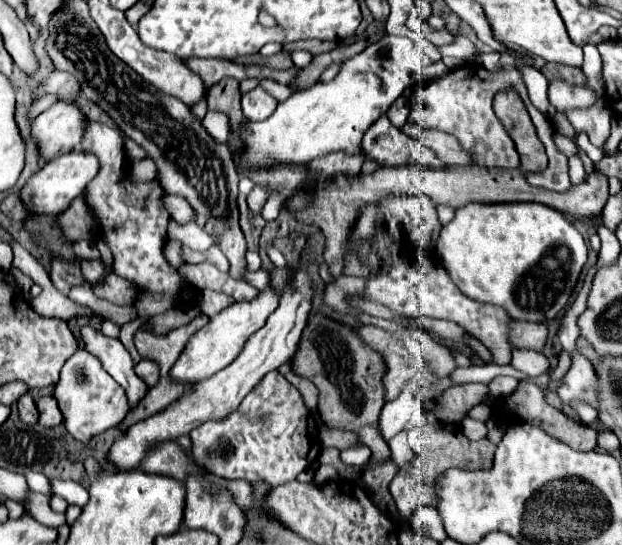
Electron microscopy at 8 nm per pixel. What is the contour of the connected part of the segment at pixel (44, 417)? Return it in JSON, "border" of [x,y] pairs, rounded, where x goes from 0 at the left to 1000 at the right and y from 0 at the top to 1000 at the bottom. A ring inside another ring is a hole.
{"border":[[[63,728],[59,750],[63,750],[63,780],[69,783],[92,783],[101,772],[101,761],[85,728]]]}

